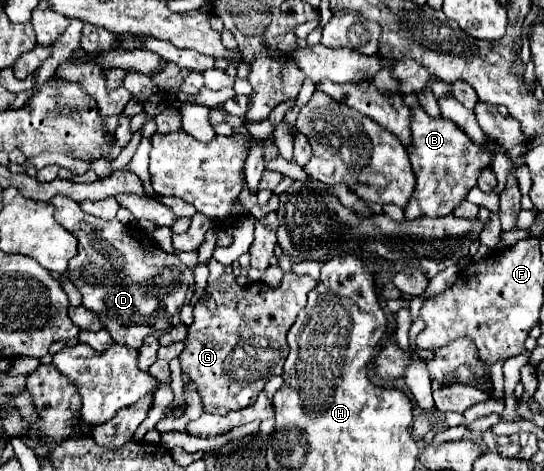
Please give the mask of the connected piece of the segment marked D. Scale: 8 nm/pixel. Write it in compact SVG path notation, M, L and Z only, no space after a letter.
M54 196L52 204L58 224L78 240L78 254L70 260L68 278L80 290L84 308L96 312L114 342L138 350L146 336L160 336L180 322L180 308L194 296L192 268L182 264L178 256L158 248L140 228L124 226L116 218L106 222L90 216L66 196Z

